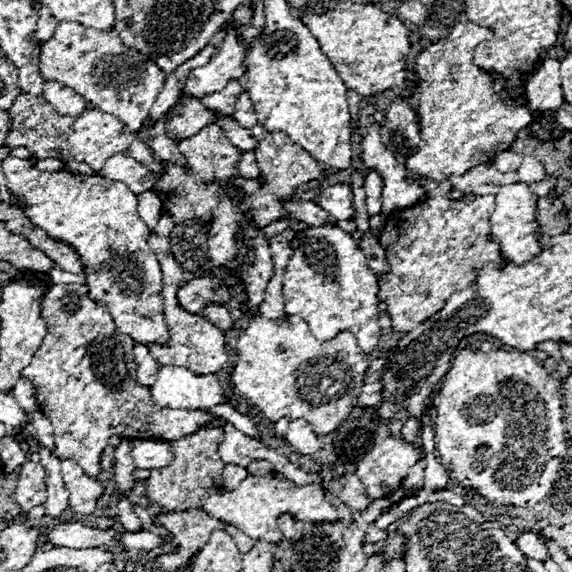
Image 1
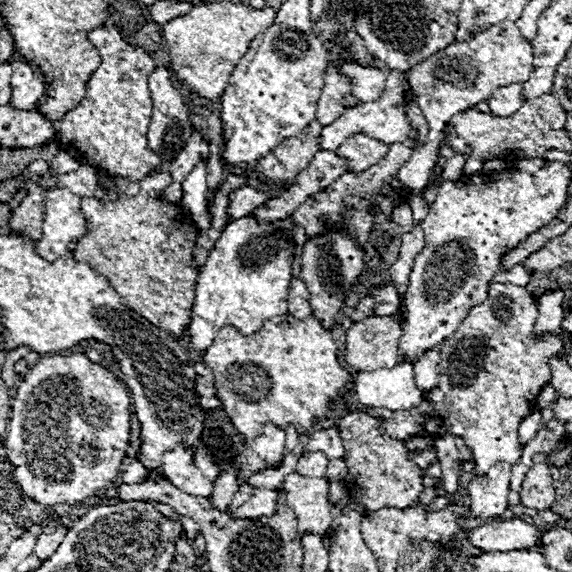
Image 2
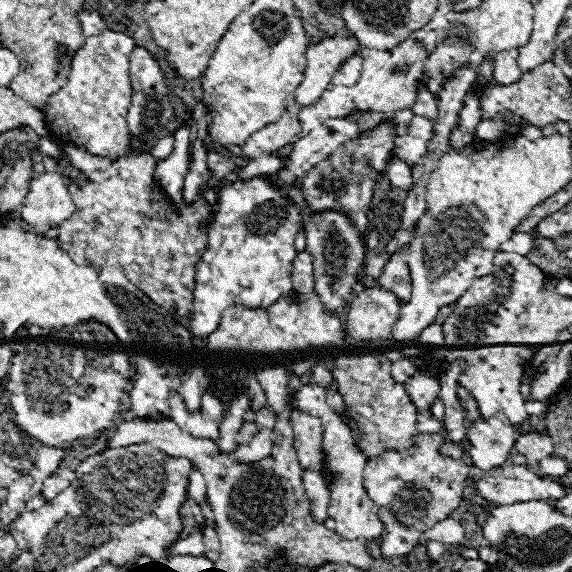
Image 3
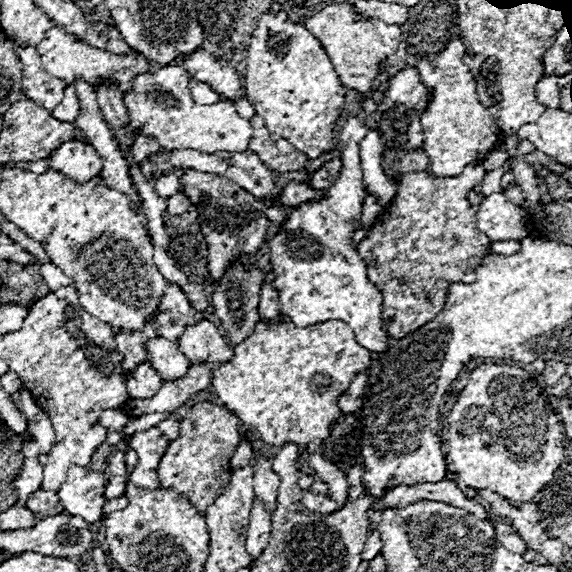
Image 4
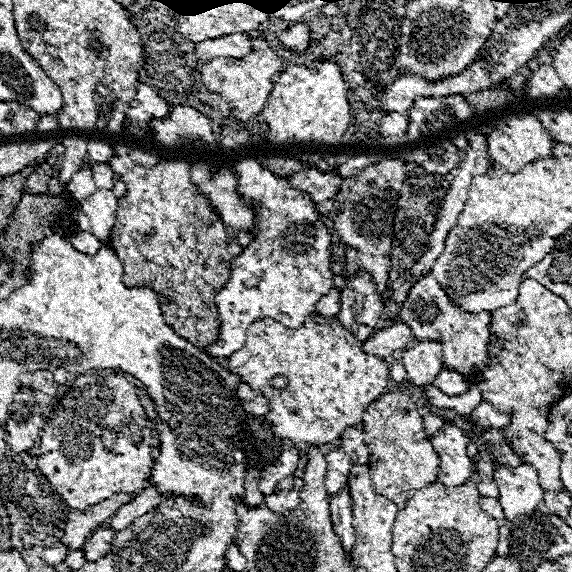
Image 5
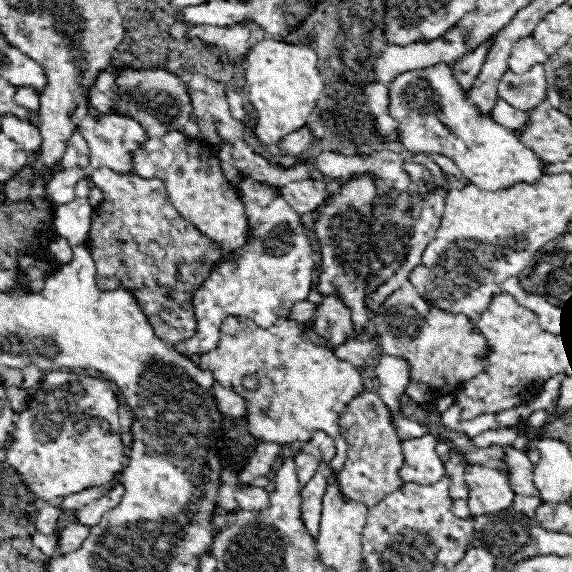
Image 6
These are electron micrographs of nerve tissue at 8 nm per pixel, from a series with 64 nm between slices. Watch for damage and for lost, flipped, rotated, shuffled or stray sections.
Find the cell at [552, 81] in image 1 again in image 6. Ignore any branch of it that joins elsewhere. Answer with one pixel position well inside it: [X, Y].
[26, 97]

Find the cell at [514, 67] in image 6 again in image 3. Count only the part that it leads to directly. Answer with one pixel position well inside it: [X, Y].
[451, 41]

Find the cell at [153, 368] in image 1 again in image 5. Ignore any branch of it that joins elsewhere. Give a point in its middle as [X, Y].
[449, 381]

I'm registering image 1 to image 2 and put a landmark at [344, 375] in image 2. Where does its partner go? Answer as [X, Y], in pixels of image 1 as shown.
[227, 375]

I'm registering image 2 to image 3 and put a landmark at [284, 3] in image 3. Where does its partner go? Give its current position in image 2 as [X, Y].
[305, 22]

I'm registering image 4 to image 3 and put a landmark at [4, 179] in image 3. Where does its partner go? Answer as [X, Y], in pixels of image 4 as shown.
[547, 197]

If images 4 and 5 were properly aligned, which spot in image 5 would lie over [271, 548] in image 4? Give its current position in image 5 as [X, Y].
[331, 548]

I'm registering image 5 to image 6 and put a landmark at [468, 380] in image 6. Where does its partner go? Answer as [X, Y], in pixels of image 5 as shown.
[496, 373]

